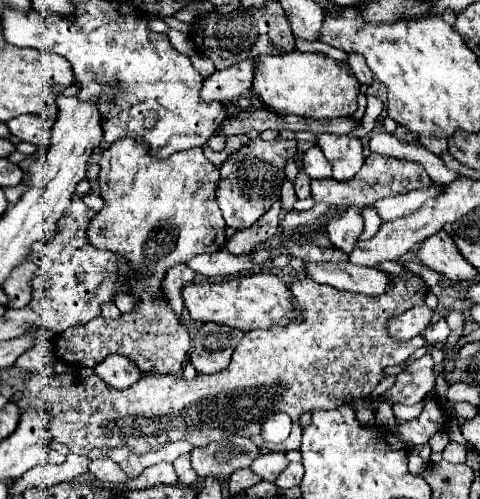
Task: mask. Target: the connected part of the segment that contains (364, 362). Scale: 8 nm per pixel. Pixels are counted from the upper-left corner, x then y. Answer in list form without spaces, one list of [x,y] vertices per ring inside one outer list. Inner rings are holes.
[[[418,273],[410,277],[390,277],[392,289],[380,297],[338,291],[314,283],[308,277],[292,283],[290,291],[306,319],[280,329],[272,327],[268,331],[258,329],[246,333],[234,349],[228,369],[220,373],[196,375],[190,381],[174,375],[144,375],[124,391],[104,385],[96,375],[34,375],[28,385],[30,405],[52,413],[50,431],[54,441],[66,443],[76,455],[88,455],[94,447],[114,449],[122,445],[144,455],[160,449],[166,441],[186,439],[194,447],[204,447],[232,435],[248,437],[258,447],[268,447],[276,453],[300,449],[302,433],[298,417],[302,413],[338,409],[368,395],[384,379],[386,367],[404,363],[424,345],[420,337],[410,341],[390,339],[388,321],[422,305],[428,287]],[[184,409],[188,409],[188,417],[182,415]],[[276,411],[292,415],[294,425],[286,443],[270,445],[260,437],[260,429]]]

